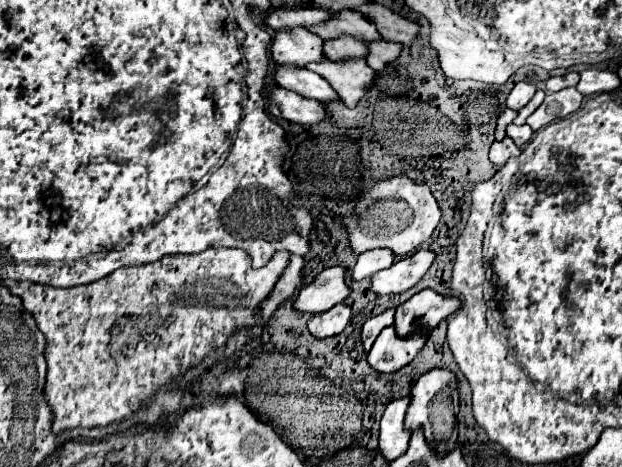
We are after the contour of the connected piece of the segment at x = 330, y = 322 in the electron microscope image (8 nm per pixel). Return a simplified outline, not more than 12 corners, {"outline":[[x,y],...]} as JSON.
{"outline":[[337,304],[313,316],[309,332],[329,338],[351,322],[351,308]]}

